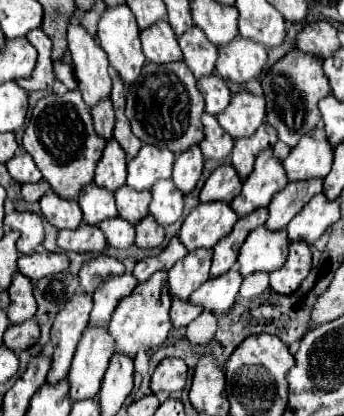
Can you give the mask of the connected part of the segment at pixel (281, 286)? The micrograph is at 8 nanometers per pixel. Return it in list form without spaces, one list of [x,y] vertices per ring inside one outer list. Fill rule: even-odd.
[[[292,241],[286,263],[280,269],[276,269],[276,273],[270,273],[272,291],[276,291],[278,295],[294,293],[306,279],[310,267],[312,267],[310,247],[304,245],[304,241]]]

